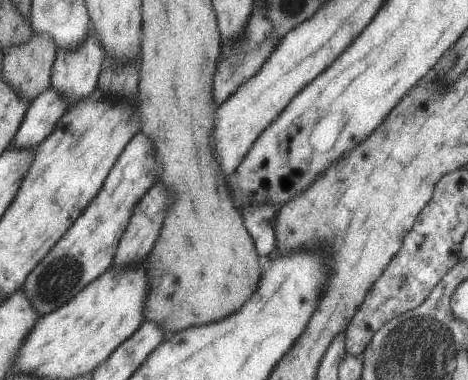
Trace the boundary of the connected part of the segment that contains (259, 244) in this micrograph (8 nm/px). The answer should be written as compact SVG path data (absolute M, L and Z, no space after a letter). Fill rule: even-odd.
M245 205L240 211L243 225L262 260L272 255L273 249L275 249L273 227L277 208L274 205Z

